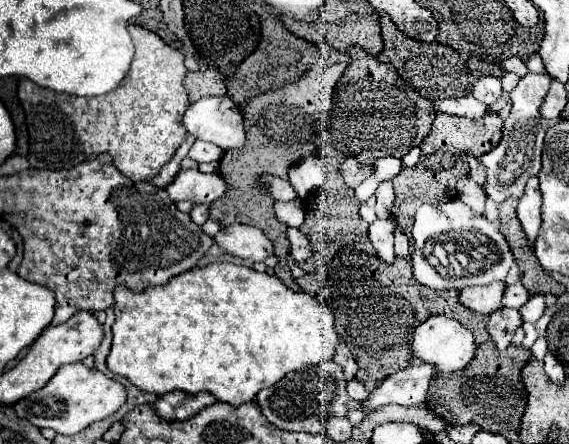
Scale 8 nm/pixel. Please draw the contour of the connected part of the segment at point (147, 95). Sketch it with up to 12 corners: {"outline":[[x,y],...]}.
{"outline":[[144,27],[102,97],[18,85],[36,169],[150,181],[187,131],[184,53]]}

